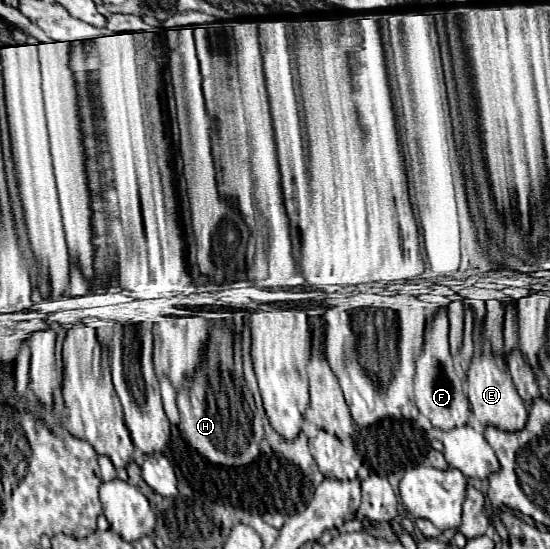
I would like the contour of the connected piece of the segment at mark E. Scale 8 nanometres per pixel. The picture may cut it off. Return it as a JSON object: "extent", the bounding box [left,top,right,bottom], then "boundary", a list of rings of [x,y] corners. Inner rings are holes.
{"extent":[468,358,528,432],"boundary":[[[476,358],[470,364],[470,370],[468,370],[468,400],[470,400],[474,416],[486,426],[496,426],[500,430],[518,432],[518,430],[524,428],[524,424],[528,420],[526,406],[524,406],[522,398],[518,396],[514,384],[512,384],[512,378],[496,366],[494,358]]]}

